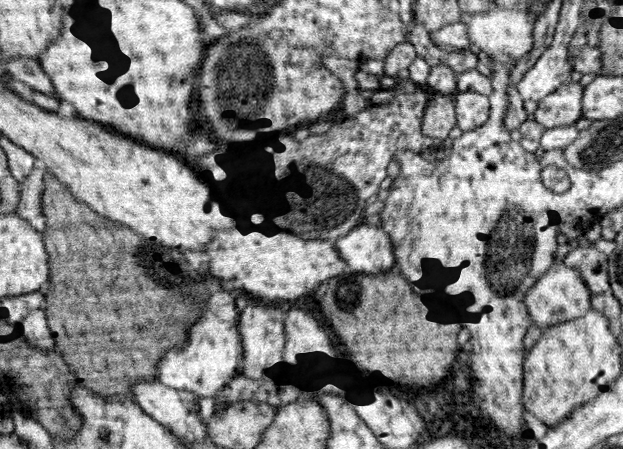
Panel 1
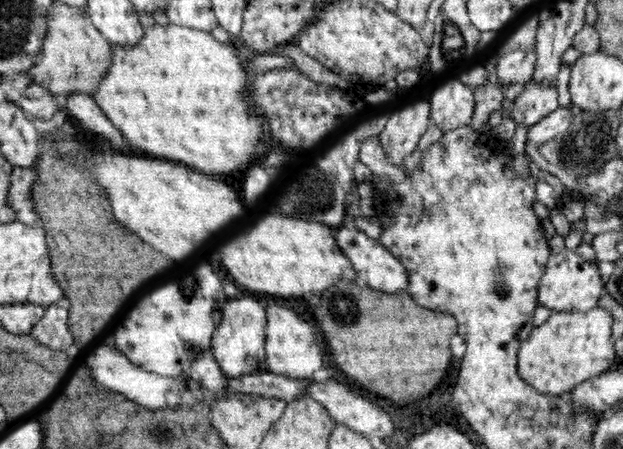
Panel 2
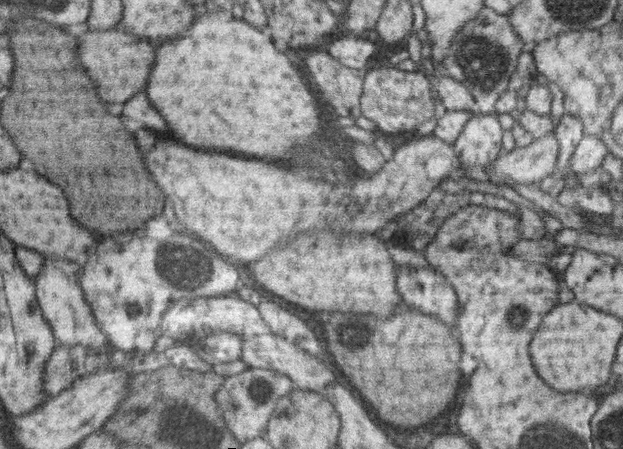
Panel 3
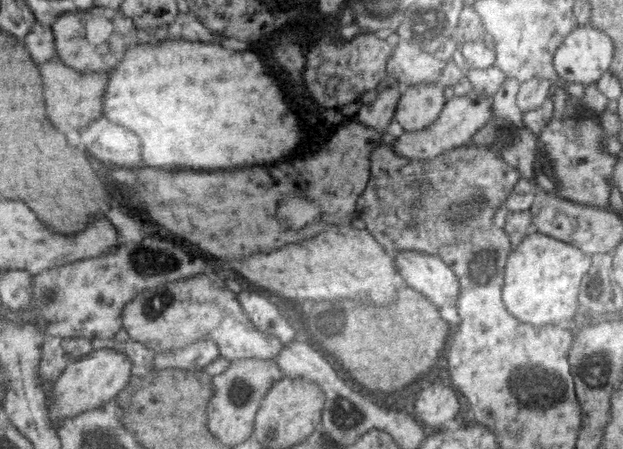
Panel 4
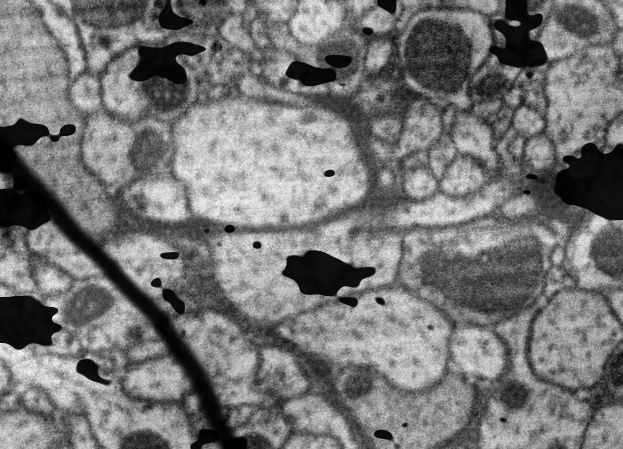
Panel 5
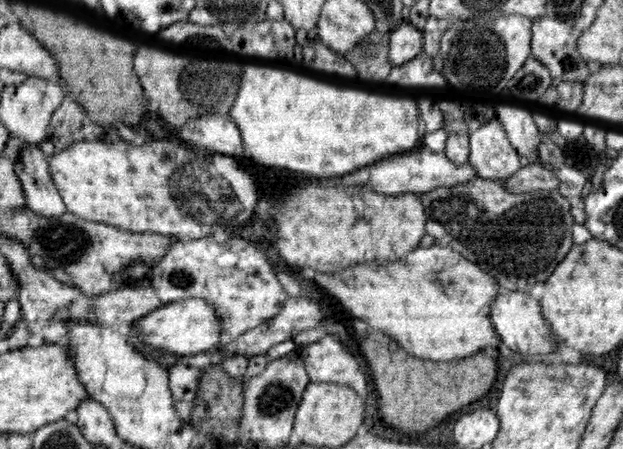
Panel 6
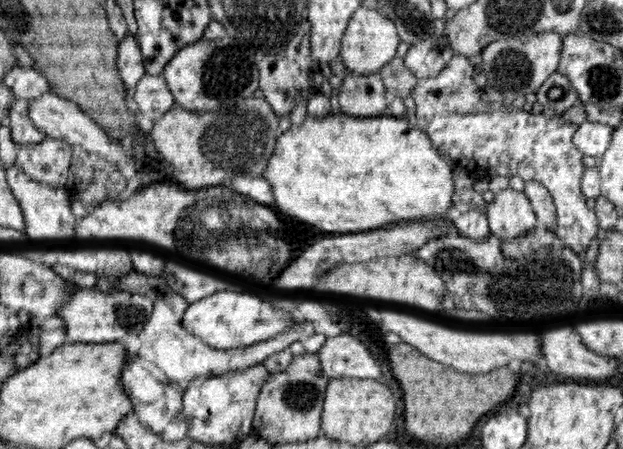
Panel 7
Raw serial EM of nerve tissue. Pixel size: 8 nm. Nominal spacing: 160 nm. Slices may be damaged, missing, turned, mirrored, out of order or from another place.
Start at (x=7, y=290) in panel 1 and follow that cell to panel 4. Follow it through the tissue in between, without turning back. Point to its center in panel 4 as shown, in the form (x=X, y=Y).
(x=6, y=235)

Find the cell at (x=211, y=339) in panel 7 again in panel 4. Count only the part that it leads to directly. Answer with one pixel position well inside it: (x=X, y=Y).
(x=98, y=378)

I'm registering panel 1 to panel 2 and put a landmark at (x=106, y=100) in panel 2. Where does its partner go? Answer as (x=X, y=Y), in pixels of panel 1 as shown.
(x=83, y=92)

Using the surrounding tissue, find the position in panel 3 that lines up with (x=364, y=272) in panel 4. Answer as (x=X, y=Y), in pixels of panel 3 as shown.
(x=393, y=308)

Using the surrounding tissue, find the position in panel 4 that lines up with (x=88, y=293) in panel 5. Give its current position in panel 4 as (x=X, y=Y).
(x=37, y=283)

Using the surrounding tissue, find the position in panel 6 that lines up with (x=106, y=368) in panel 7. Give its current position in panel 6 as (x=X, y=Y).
(x=88, y=361)

